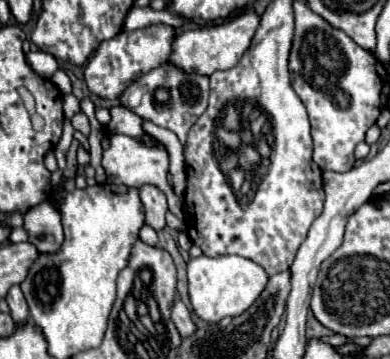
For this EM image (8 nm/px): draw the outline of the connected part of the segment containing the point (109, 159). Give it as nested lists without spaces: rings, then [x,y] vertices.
[[[113,134],[111,146],[103,152],[103,168],[113,184],[125,184],[129,188],[139,188],[145,184],[153,184],[161,188],[167,197],[168,209],[179,219],[185,218],[184,200],[177,198],[175,192],[169,188],[167,174],[169,172],[169,152],[163,144],[147,146],[143,140],[125,134]]]

